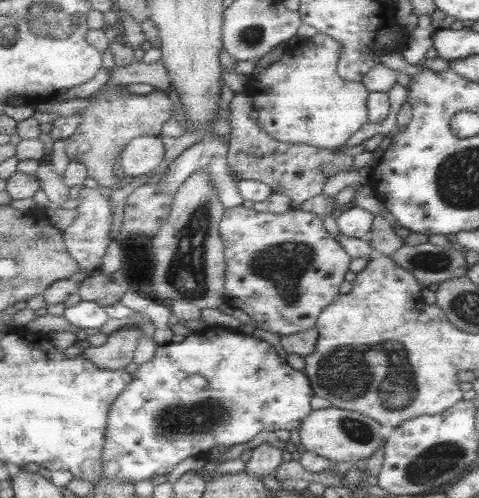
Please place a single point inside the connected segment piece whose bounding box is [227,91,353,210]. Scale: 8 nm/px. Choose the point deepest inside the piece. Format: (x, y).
(295, 170)

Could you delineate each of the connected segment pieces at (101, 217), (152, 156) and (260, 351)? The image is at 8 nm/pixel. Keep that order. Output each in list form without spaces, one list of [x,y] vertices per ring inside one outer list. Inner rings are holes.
[[[83,186],[78,198],[81,200],[78,207],[75,208],[78,210],[78,215],[72,225],[63,230],[64,244],[70,258],[76,260],[79,272],[92,274],[92,272],[99,270],[100,260],[106,253],[108,244],[115,240],[111,238],[110,234],[112,211],[109,200],[102,196],[99,189],[88,189]]]
[[[138,136],[128,142],[119,155],[120,168],[124,175],[142,177],[152,173],[164,160],[165,148],[160,137]]]
[[[207,326],[200,332],[193,332],[182,342],[169,342],[166,344],[158,345],[155,350],[154,356],[146,361],[146,364],[141,364],[137,370],[131,374],[132,380],[127,388],[124,388],[114,403],[110,405],[109,413],[106,421],[105,439],[102,447],[102,477],[117,478],[122,482],[140,482],[142,480],[154,479],[156,476],[168,474],[179,462],[185,458],[196,456],[200,452],[209,452],[215,446],[234,446],[234,444],[244,444],[250,442],[259,432],[268,432],[275,430],[289,430],[294,434],[299,430],[302,421],[313,411],[310,401],[314,394],[312,392],[311,384],[306,373],[294,370],[286,361],[282,361],[278,357],[278,353],[270,343],[257,339],[248,335],[220,330],[216,326]],[[193,374],[204,376],[208,381],[204,388],[204,392],[196,392],[196,394],[188,394],[182,392],[178,386],[180,381]]]

